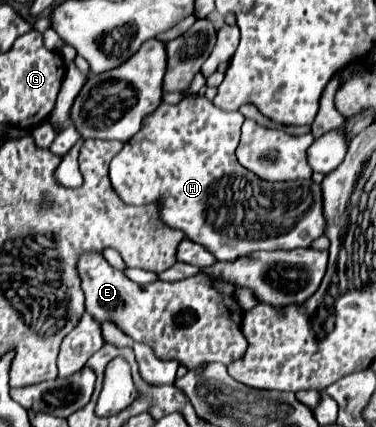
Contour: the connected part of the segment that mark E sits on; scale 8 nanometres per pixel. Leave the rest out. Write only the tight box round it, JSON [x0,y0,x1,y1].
[78,253,246,369]

